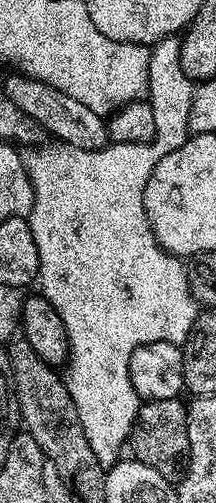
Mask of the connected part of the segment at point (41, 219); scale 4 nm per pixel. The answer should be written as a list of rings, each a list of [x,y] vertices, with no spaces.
[[[171,36],[161,38],[150,47],[150,59],[148,60],[148,101],[152,108],[152,116],[156,120],[154,136],[148,142],[110,142],[106,146],[96,151],[84,151],[82,148],[74,148],[70,144],[55,140],[46,140],[48,142],[34,144],[29,147],[30,151],[22,154],[22,163],[30,177],[30,183],[34,189],[34,203],[32,212],[28,216],[32,236],[36,240],[36,250],[40,256],[40,268],[38,269],[37,285],[40,287],[42,297],[47,298],[56,308],[64,328],[68,332],[70,341],[70,356],[68,365],[64,370],[64,381],[72,400],[76,404],[76,412],[80,412],[80,420],[84,424],[84,432],[88,436],[88,444],[92,444],[92,452],[96,452],[96,460],[100,460],[103,468],[109,468],[123,457],[122,445],[127,445],[128,439],[134,432],[134,421],[138,418],[140,409],[140,399],[136,388],[130,379],[130,357],[132,352],[144,343],[151,340],[169,340],[175,344],[185,343],[186,337],[194,327],[194,321],[198,319],[200,313],[199,303],[195,302],[190,291],[190,276],[183,259],[176,254],[169,254],[167,250],[162,249],[162,245],[154,238],[154,230],[150,226],[150,221],[144,208],[144,192],[148,184],[148,176],[160,164],[160,160],[168,152],[176,152],[180,144],[184,144],[186,139],[191,137],[189,128],[189,112],[192,109],[192,100],[195,92],[195,83],[184,72],[180,64],[180,48],[182,47],[181,37]]]

